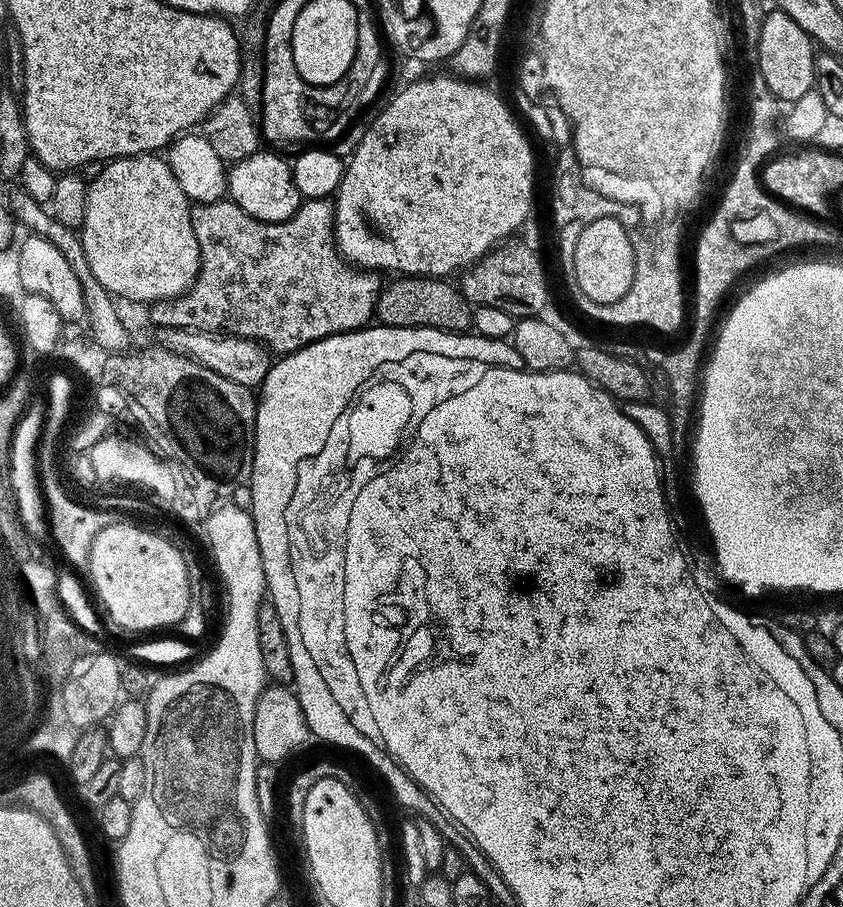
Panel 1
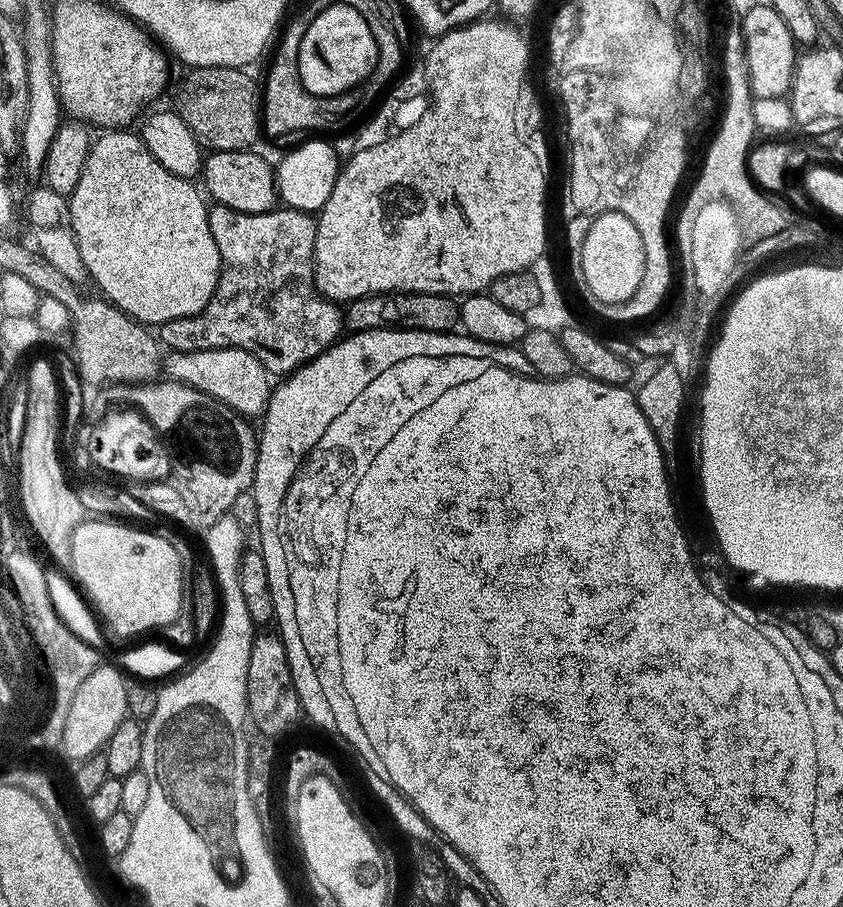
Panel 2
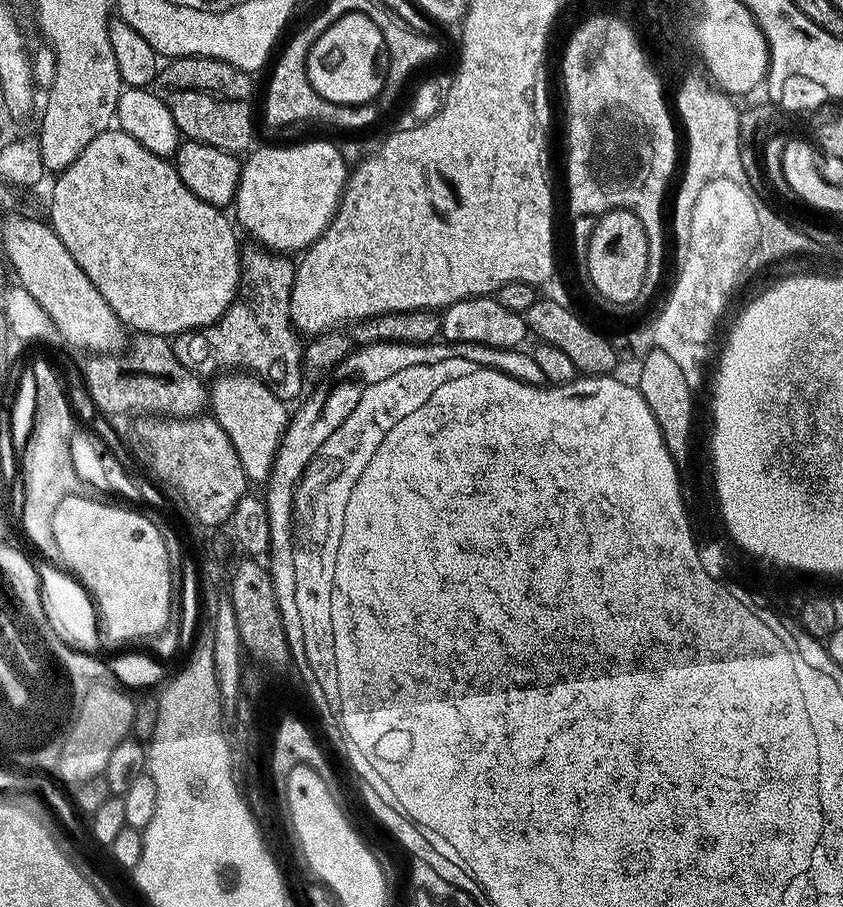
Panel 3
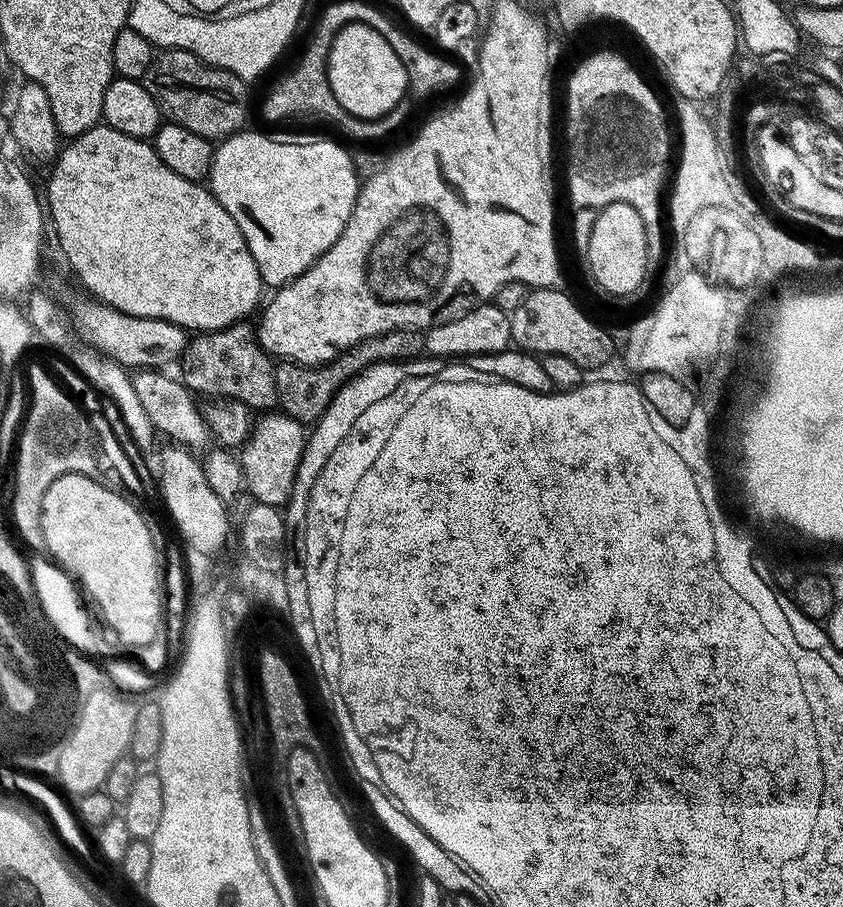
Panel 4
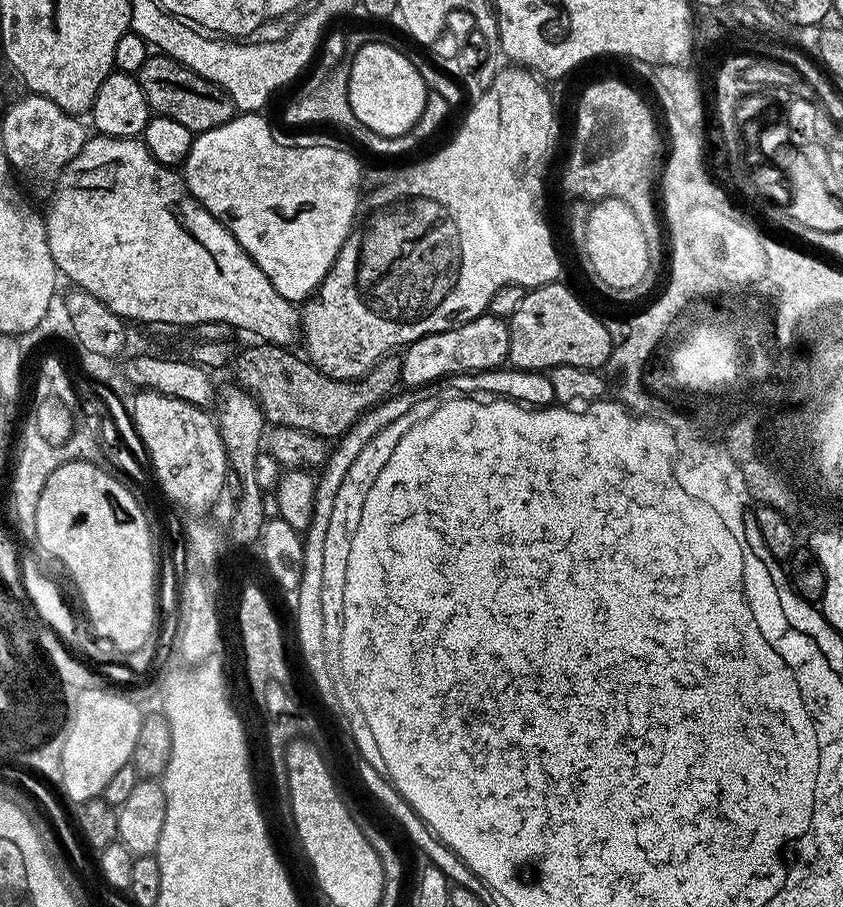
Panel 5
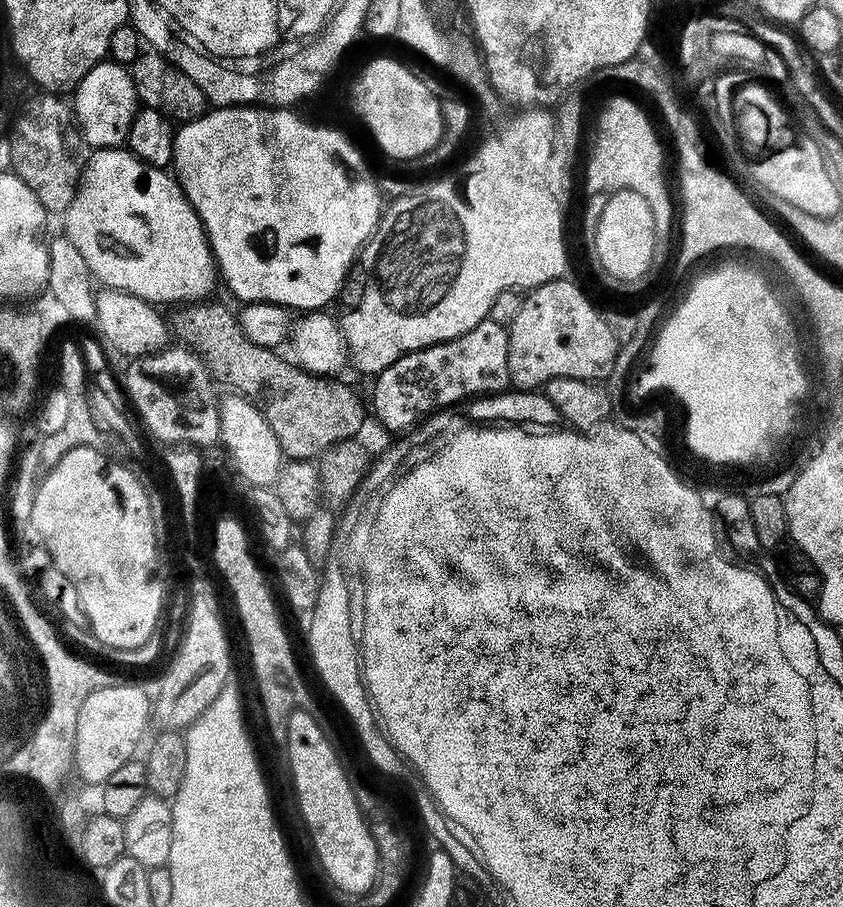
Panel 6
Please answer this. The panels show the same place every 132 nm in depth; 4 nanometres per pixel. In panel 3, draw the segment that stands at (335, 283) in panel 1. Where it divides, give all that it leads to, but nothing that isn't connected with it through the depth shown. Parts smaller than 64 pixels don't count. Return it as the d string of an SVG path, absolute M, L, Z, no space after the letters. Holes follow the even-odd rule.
M253 248L254 250L243 253L241 257L241 269L248 271L248 276L252 276L252 284L256 284L256 294L260 298L258 312L262 314L260 320L264 320L264 326L268 326L266 332L270 336L254 338L252 344L256 346L254 352L254 366L258 368L255 375L263 381L269 390L285 404L291 403L302 390L303 371L303 341L292 327L289 312L289 294L292 290L292 284L295 280L295 263L289 257L271 253L265 249ZM276 292L276 301L274 298ZM274 302L276 306L274 306ZM280 320L280 322L278 322ZM300 339L300 340L299 340Z

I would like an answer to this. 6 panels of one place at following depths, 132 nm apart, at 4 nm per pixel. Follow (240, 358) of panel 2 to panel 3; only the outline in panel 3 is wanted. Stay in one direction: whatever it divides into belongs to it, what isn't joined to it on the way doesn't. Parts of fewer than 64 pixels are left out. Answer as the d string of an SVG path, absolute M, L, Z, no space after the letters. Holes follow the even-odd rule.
M228 372L217 375L211 381L208 406L212 417L228 434L241 460L247 481L265 483L272 472L276 452L288 428L290 412L287 405L255 375Z

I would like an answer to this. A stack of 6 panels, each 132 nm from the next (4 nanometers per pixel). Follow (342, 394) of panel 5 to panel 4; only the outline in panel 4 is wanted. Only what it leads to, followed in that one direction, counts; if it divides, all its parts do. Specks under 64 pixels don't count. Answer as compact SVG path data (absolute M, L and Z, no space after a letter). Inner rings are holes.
M407 328L378 334L350 346L340 356L323 366L305 366L291 362L280 362L275 365L274 373L277 384L279 411L290 419L296 419L303 426L315 425L320 415L327 410L330 402L346 382L350 382L359 372L375 364L395 364L405 360L414 360L425 355L425 333Z

